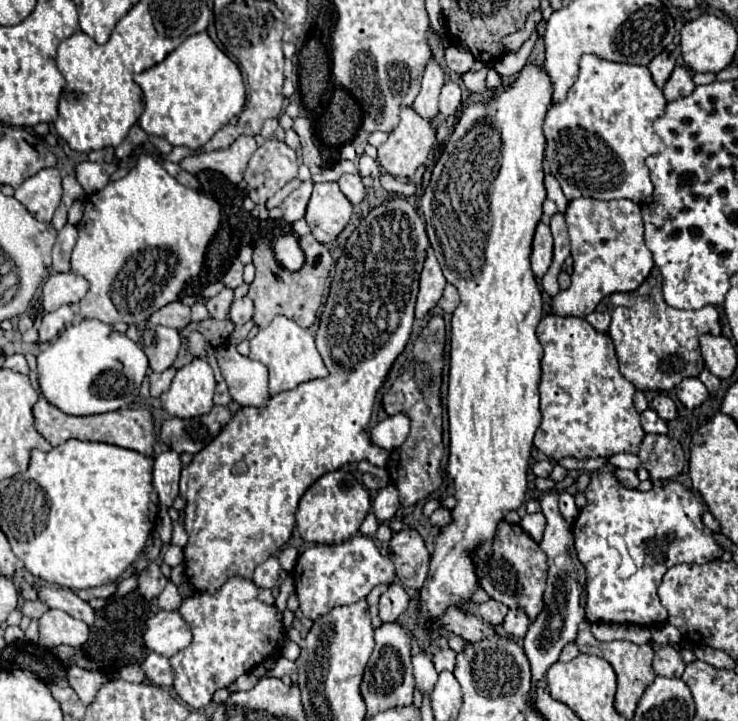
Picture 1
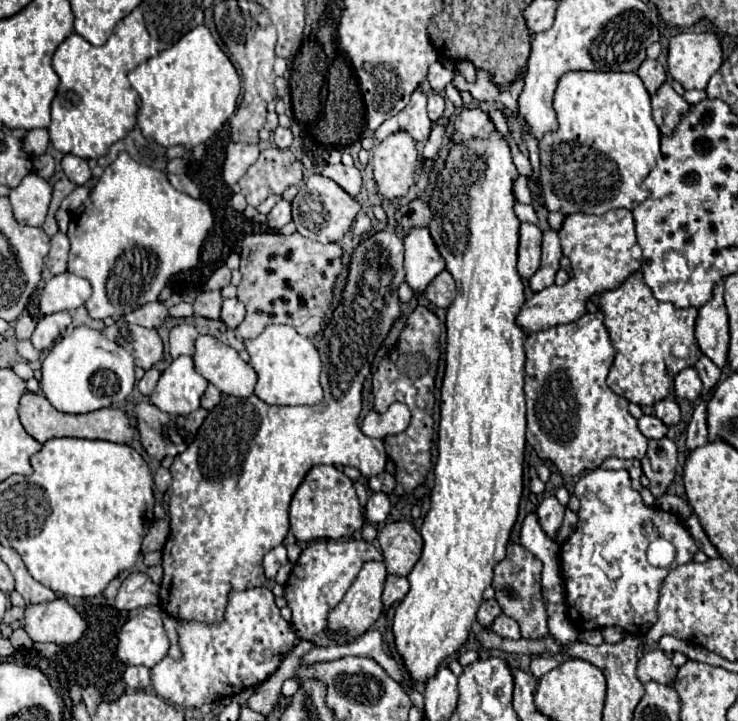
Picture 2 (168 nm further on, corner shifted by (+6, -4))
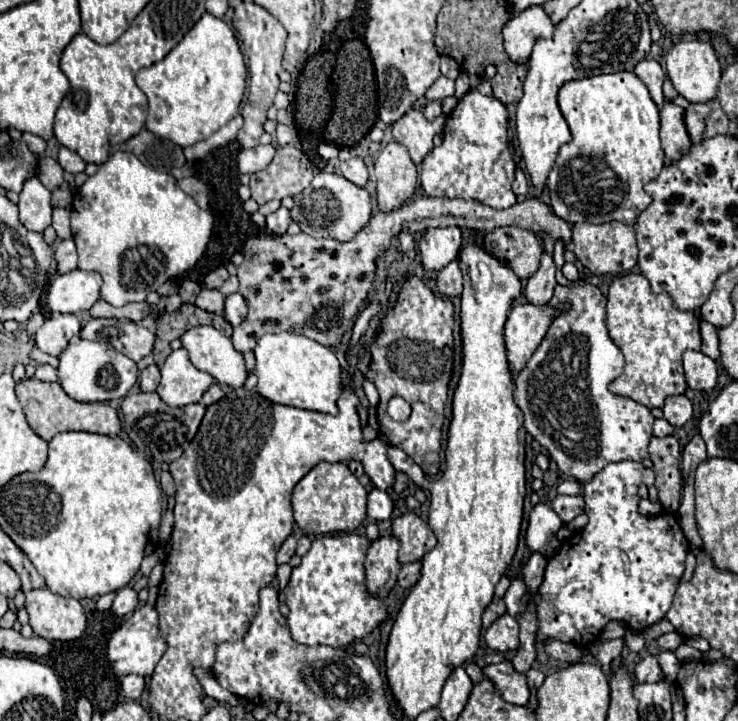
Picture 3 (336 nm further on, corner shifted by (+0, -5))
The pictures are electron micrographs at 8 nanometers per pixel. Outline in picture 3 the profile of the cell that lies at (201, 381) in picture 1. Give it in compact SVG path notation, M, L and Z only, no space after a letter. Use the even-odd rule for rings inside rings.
M184 348L174 350L164 366L160 368L162 382L158 386L158 396L172 408L182 408L200 402L202 394L214 384L214 378L206 372L194 368Z

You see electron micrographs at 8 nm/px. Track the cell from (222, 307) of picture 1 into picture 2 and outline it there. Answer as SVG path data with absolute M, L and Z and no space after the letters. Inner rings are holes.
M200 291L194 299L194 313L208 319L218 319L222 309L222 295L220 291Z

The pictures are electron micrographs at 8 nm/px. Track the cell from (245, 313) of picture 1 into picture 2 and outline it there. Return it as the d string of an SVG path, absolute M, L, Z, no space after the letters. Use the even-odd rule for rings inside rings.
M224 299L220 319L222 319L230 329L234 329L234 327L238 327L238 325L242 323L244 313L246 313L246 309L244 309L244 305L242 305L238 299Z

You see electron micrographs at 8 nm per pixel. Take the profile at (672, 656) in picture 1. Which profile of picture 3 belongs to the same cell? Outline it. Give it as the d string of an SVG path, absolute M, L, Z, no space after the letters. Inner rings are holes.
M654 654L646 656L638 666L636 666L636 682L660 682L664 680L662 676L662 668L658 664L658 658Z

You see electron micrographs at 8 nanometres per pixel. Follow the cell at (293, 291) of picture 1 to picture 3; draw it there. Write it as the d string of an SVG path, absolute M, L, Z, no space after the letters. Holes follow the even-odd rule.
M386 212L386 214L376 214L372 216L372 220L356 234L356 238L352 238L350 242L336 242L330 238L322 238L316 240L304 232L300 234L290 235L262 235L256 238L250 238L244 244L244 262L238 266L238 280L240 280L240 294L246 298L248 302L248 316L246 320L234 328L232 334L232 342L234 348L238 352L246 352L246 350L254 350L256 340L262 334L268 332L284 332L284 330L292 330L292 332L300 332L310 340L320 342L322 346L338 346L338 342L342 340L342 336L348 332L352 318L356 316L356 312L360 310L370 286L372 286L372 278L374 278L374 262L376 258L390 246L390 238L392 238L392 228L398 230L402 228L402 214L394 214L394 212Z

